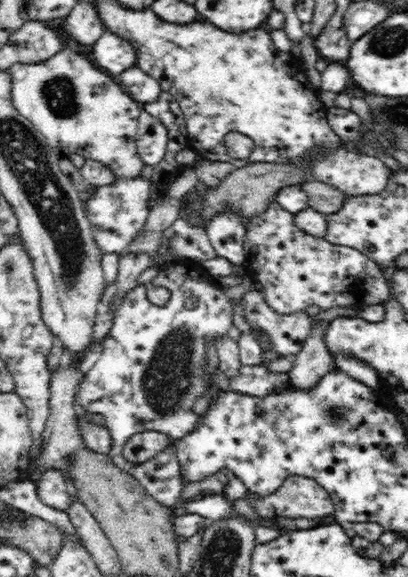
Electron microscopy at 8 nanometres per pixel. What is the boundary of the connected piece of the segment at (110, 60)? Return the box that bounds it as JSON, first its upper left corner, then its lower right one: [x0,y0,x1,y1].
[92,31,137,73]

